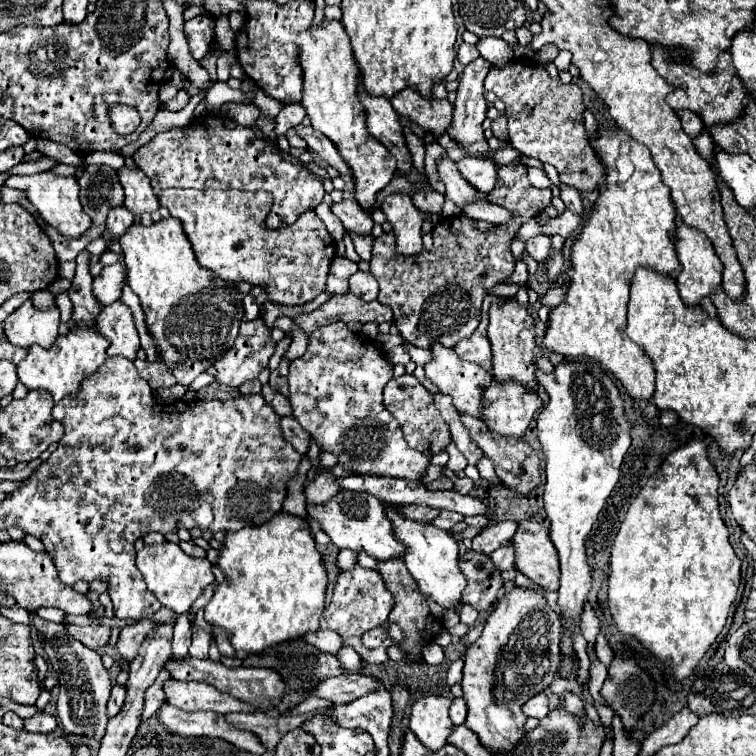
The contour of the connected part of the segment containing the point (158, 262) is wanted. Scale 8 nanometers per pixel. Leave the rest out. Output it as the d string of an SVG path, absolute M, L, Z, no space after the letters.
M164 218L160 222L154 222L148 228L142 224L138 224L138 226L134 224L120 238L120 246L124 250L128 286L140 298L148 332L156 340L162 362L176 376L178 384L192 384L192 380L198 374L202 374L206 368L210 368L220 356L224 356L224 352L228 352L228 348L232 348L232 344L238 336L240 320L244 318L244 308L238 300L238 298L244 298L242 292L232 282L228 284L220 278L214 278L210 270L204 270L196 262L190 242L182 230L182 224L176 218Z

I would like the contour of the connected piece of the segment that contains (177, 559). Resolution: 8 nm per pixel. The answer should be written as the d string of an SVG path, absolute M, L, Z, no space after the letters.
M172 542L144 546L136 556L136 566L142 572L148 590L162 602L162 606L172 608L176 614L186 614L204 588L214 582L212 564L206 558L192 558Z

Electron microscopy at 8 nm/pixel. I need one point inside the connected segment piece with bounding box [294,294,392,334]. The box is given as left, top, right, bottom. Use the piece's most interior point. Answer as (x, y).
(348, 308)

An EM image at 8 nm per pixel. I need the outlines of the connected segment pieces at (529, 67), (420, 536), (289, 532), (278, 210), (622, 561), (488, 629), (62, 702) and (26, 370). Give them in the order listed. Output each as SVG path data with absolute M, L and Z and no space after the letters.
M512 60L504 68L490 68L484 90L494 92L506 104L508 138L522 156L552 164L560 174L560 182L578 192L598 188L606 172L584 130L586 106L582 102L582 90L576 84L562 84L550 78L542 66Z
M386 504L386 516L390 518L394 526L394 536L408 546L408 554L404 556L404 564L412 578L416 580L420 594L424 598L432 598L436 604L440 604L444 610L458 612L462 606L462 594L466 590L466 576L458 568L458 546L454 538L432 524L418 524L412 520L406 520L398 512L392 510L390 504Z
M280 512L280 516L276 514L268 524L246 526L238 532L228 532L218 566L224 570L226 580L214 590L212 600L204 608L204 618L212 626L222 628L236 650L244 650L248 654L264 652L264 648L272 648L272 644L296 640L308 632L318 630L322 610L326 606L328 576L322 564L322 556L316 550L310 526L304 518Z
M208 115L195 118L188 126L172 128L168 132L156 134L146 146L134 152L134 162L138 168L150 178L154 194L158 196L166 188L236 188L236 190L266 190L272 192L274 204L272 214L266 218L266 228L282 228L284 224L294 224L298 216L310 208L316 208L322 202L324 186L318 182L308 170L298 168L278 154L272 152L272 144L266 142L262 136L254 134L248 126L240 126L234 120L220 115Z
M692 440L690 444L674 450L664 464L658 468L658 472L648 480L648 484L640 490L640 494L636 496L636 500L632 502L632 506L628 508L628 514L614 538L614 546L612 546L612 556L610 556L610 578L608 578L608 608L612 614L612 620L616 624L616 628L630 638L636 638L654 658L664 660L672 672L676 680L684 680L690 676L690 672L696 668L696 664L706 656L706 652L710 650L712 642L716 640L716 636L722 632L722 628L726 626L728 620L728 612L730 612L730 604L736 598L736 590L740 584L740 560L736 558L730 542L728 542L728 530L720 518L718 512L718 474L714 470L714 466L710 464L708 456L706 456L706 446L700 440Z
M524 588L504 594L488 616L482 636L464 654L462 690L468 706L466 726L492 754L508 752L526 736L522 704L546 690L556 676L560 660L560 618L546 600Z
M40 616L32 618L32 624L36 630L44 636L44 654L50 662L52 670L56 672L60 694L58 694L58 718L66 732L80 734L88 738L100 740L106 732L106 702L112 690L112 682L108 676L108 670L104 668L98 652L84 648L78 640L68 638L68 628L64 624L46 622Z
M70 330L66 336L58 336L52 348L44 350L40 346L30 346L28 356L18 364L18 380L28 390L46 390L52 394L54 402L60 402L64 396L80 392L82 380L92 376L106 362L108 340L96 330Z

